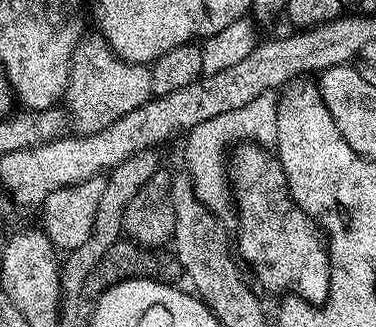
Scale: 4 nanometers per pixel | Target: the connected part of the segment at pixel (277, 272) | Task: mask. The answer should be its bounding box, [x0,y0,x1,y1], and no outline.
[226,144,330,304]

